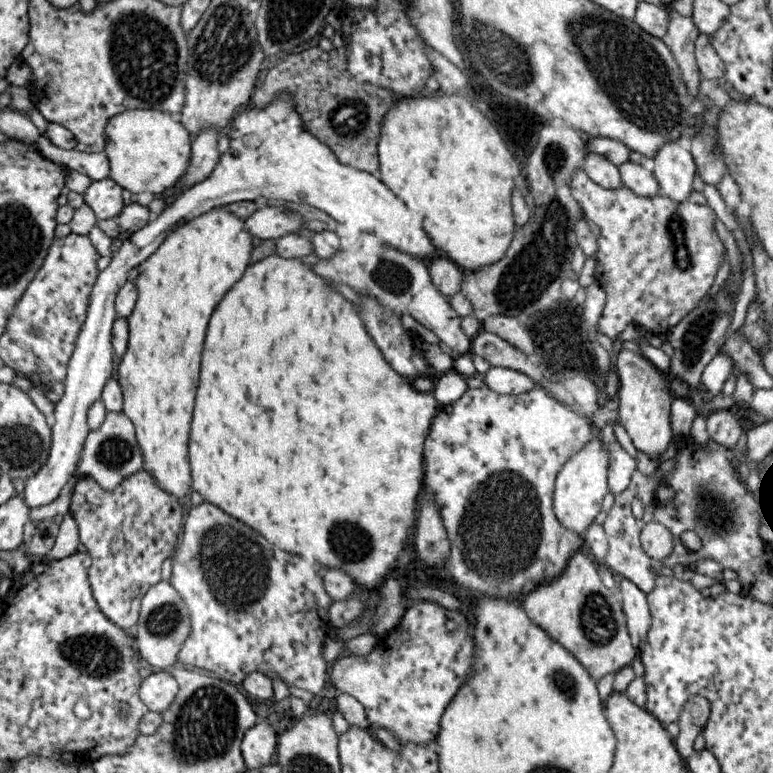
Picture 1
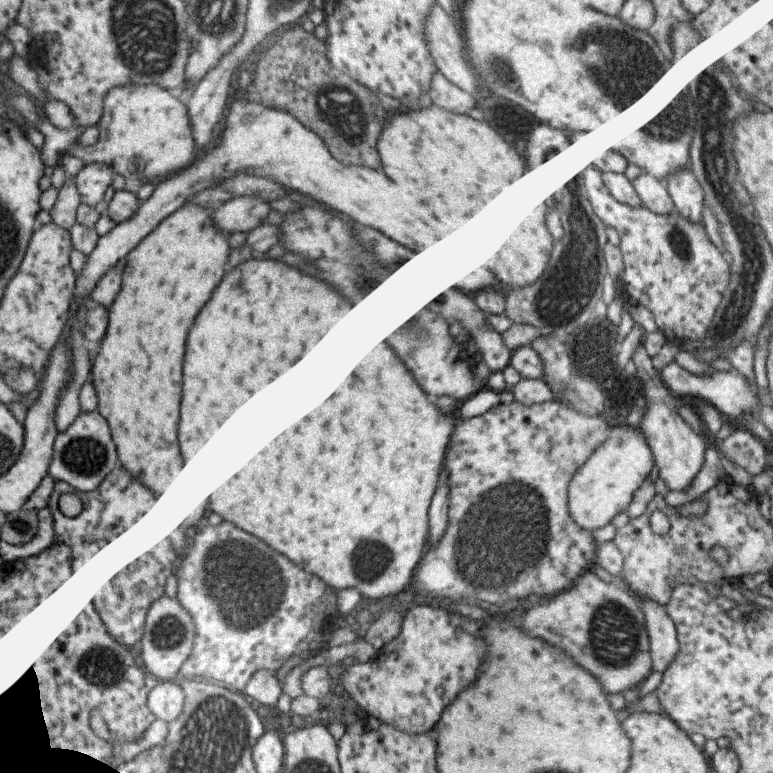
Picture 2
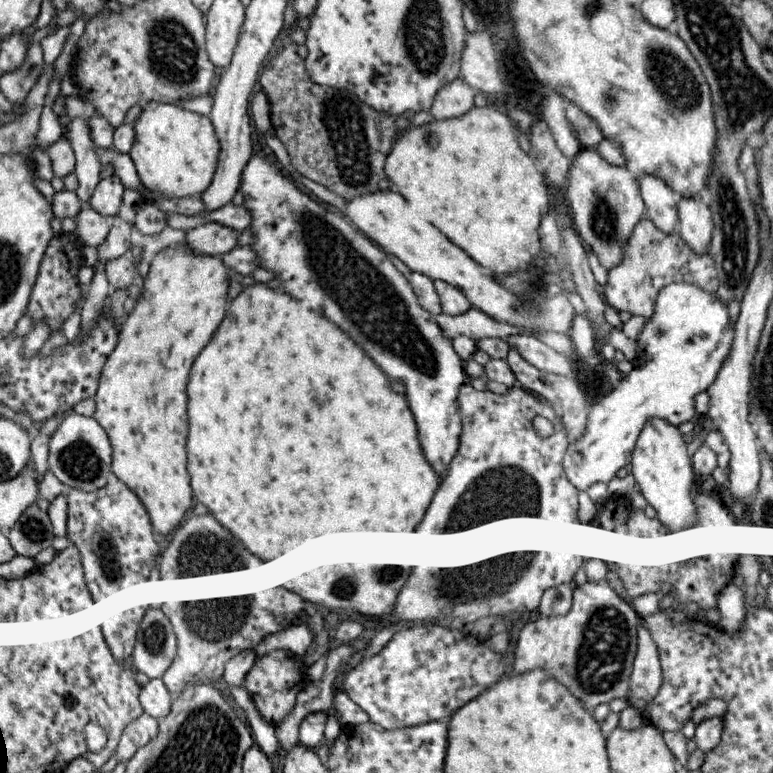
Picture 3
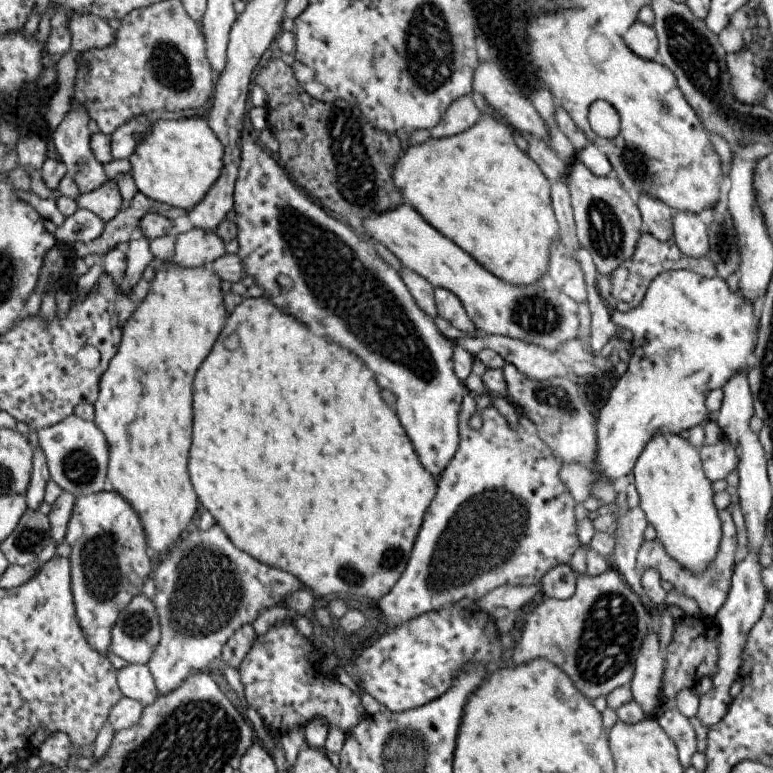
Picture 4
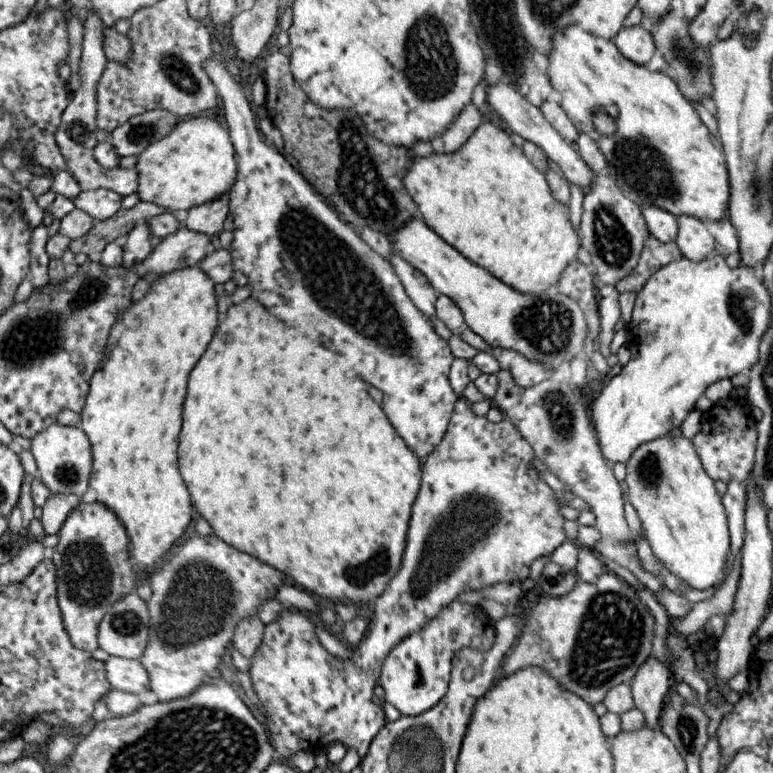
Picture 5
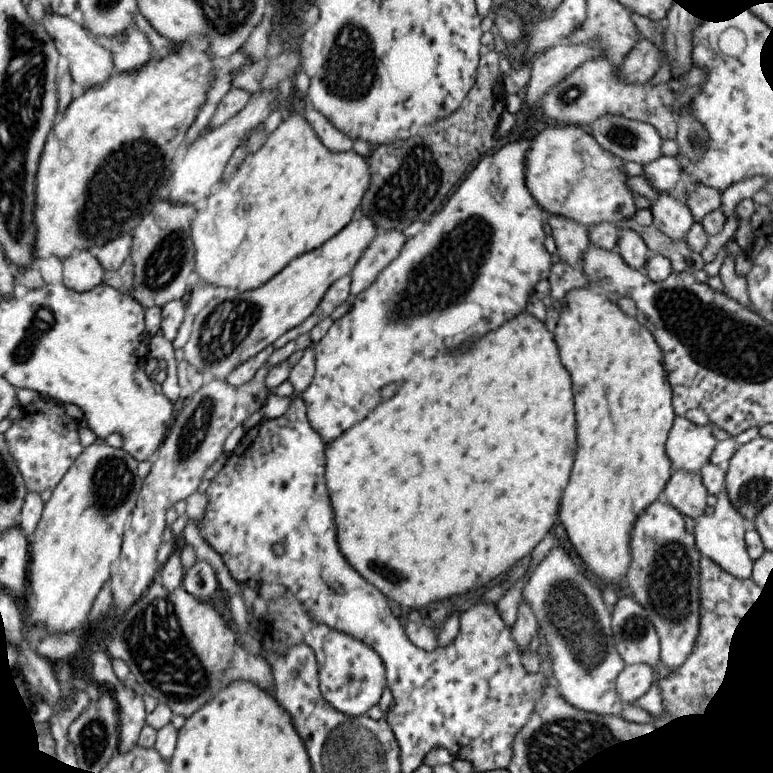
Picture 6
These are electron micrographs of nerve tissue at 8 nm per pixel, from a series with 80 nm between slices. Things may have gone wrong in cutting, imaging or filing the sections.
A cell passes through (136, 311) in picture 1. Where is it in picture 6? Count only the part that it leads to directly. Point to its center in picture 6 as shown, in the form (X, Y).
(624, 414)

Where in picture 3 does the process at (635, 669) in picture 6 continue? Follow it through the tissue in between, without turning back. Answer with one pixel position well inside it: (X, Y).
(153, 698)

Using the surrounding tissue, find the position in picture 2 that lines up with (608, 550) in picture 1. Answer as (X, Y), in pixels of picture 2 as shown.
(624, 562)

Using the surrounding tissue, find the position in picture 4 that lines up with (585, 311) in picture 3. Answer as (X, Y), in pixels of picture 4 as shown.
(585, 308)

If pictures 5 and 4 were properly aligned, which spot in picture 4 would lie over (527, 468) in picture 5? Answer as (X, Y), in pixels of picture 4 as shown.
(542, 474)

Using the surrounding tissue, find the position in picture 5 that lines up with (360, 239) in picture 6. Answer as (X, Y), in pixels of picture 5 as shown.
(425, 255)

